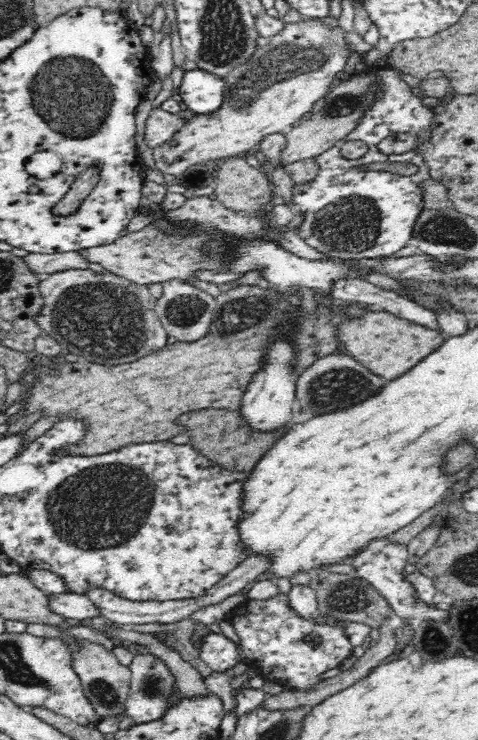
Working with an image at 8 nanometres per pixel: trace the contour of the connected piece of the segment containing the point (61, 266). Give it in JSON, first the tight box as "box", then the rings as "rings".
{"box":[23,251,89,276],"rings":[[[82,251],[55,252],[54,254],[28,253],[23,259],[26,264],[41,276],[62,272],[64,269],[88,269],[89,260]]]}

